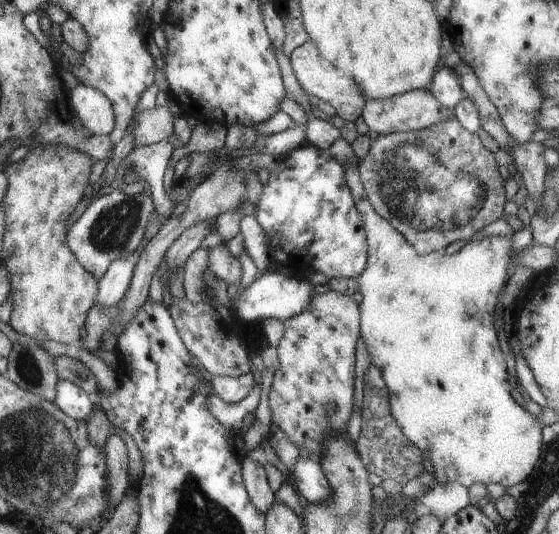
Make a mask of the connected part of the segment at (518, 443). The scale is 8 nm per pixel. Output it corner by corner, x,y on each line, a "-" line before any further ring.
355,157
353,160
348,160
343,166
346,176
346,183
354,194
355,207
363,222
363,227
367,232
367,263
366,269
362,271
355,279
347,279
347,285
333,285
335,292
341,291
346,296
351,296
355,291
361,293
361,303
359,304
360,319
360,335
365,343
365,349
369,353
370,363
379,367
385,379
386,386
389,391
389,402
392,411
392,416
395,418
397,425
401,428
403,435
421,450
425,458
429,459
433,467
434,481
427,490
438,483
457,482
468,488
473,483
484,483
486,486
490,483
499,483
504,488
515,485
523,481
533,467
541,459
542,447
542,423
537,417
531,417
527,411
523,411
513,399
511,399
511,383
509,383
509,373
505,369
505,361
503,361
503,353
499,349
497,341
497,330
493,327
493,313
497,312
495,303
497,303
497,295
501,291
501,287
505,285
505,275
507,275
507,267
511,263
509,251
511,251
511,239
509,237
489,235
483,236
481,239
468,240
458,251
451,255
446,255
442,250
432,251
429,254
419,254
411,244
398,232
386,219
383,219
366,198
364,187
362,186

